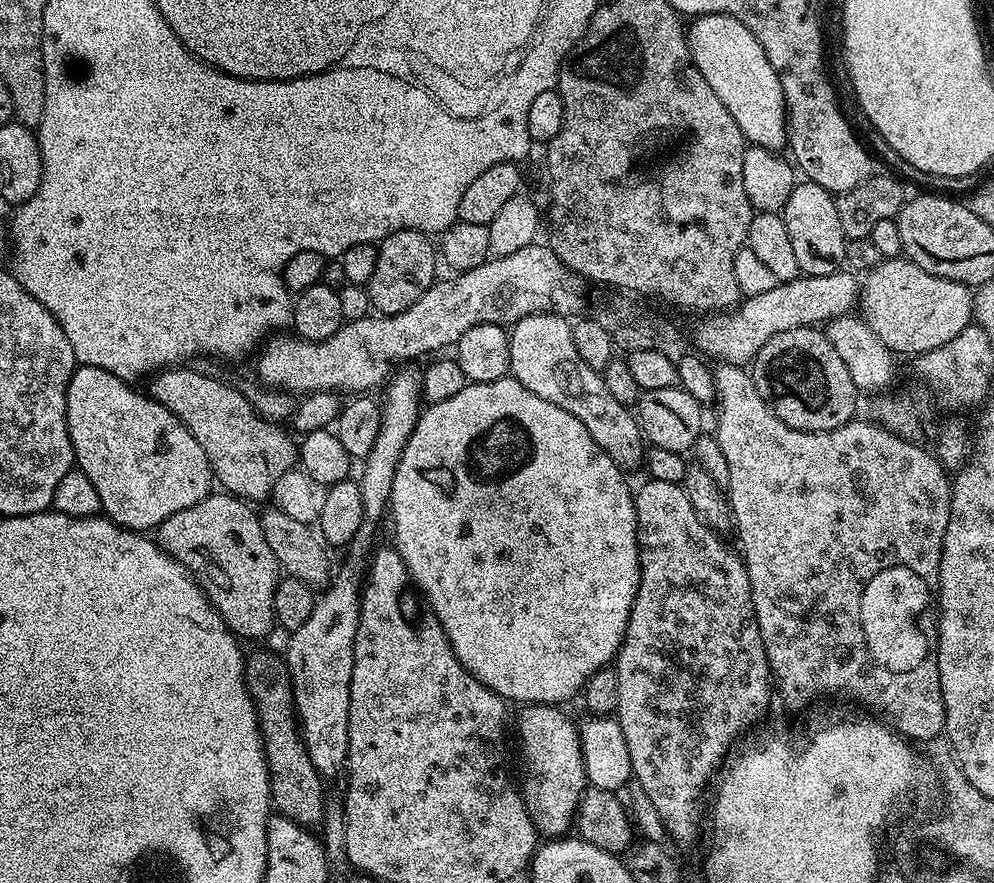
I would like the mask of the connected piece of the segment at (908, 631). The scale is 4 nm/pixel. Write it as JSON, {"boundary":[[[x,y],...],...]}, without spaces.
{"boundary":[[[888,570],[880,574],[874,582],[866,584],[864,602],[858,604],[856,628],[862,656],[874,664],[874,656],[894,670],[912,668],[924,654],[924,642],[918,638],[920,634],[910,624],[912,614],[924,602],[924,584],[906,570]]]}

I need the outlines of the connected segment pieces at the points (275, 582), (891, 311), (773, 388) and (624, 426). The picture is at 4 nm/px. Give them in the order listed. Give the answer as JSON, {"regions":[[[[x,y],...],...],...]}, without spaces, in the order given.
{"regions":[[[[216,490],[194,506],[186,506],[186,510],[170,514],[170,518],[166,518],[166,522],[162,522],[154,532],[164,553],[174,557],[184,567],[185,572],[194,577],[200,589],[208,596],[208,601],[226,622],[228,631],[245,641],[260,640],[271,628],[277,627],[274,594],[282,579],[281,566],[266,542],[266,534],[262,534],[257,509],[252,508],[255,507],[239,496]]],[[[884,258],[879,261],[877,268],[872,268],[868,272],[868,277],[862,280],[862,287],[859,289],[858,312],[868,323],[870,330],[878,334],[878,338],[893,353],[912,352],[919,354],[929,352],[935,348],[946,346],[950,338],[962,334],[962,330],[968,324],[973,323],[972,298],[973,289],[962,282],[954,282],[946,278],[938,278],[922,266],[918,266],[907,258]]],[[[819,327],[795,328],[786,330],[782,334],[774,334],[762,350],[758,350],[755,360],[750,365],[752,381],[758,386],[758,394],[794,430],[803,432],[825,432],[834,430],[838,426],[847,424],[849,420],[857,415],[856,395],[858,389],[850,370],[846,370],[846,362],[842,362],[838,350],[830,346],[827,335]]],[[[539,312],[538,314],[530,314],[526,318],[519,320],[517,324],[511,325],[510,335],[510,373],[511,379],[522,382],[522,386],[526,386],[526,390],[530,390],[530,394],[538,394],[538,398],[546,398],[546,402],[554,402],[554,406],[562,406],[562,410],[566,410],[570,414],[574,414],[574,418],[578,418],[582,422],[582,426],[586,426],[586,430],[590,430],[590,438],[594,438],[594,442],[598,442],[598,446],[602,446],[602,450],[606,450],[610,454],[610,458],[621,470],[629,470],[628,468],[636,468],[645,463],[646,460],[646,441],[640,431],[640,422],[630,411],[629,405],[618,402],[618,398],[614,398],[614,394],[610,394],[606,390],[606,382],[603,375],[597,369],[591,368],[578,354],[578,346],[574,346],[574,334],[572,333],[572,324],[565,317],[557,316],[555,312]]]]}

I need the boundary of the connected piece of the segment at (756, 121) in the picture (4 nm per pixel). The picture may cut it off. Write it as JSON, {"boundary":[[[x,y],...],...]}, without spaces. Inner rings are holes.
{"boundary":[[[726,14],[695,17],[687,25],[686,35],[692,65],[710,82],[710,90],[722,98],[722,106],[738,122],[745,141],[757,148],[783,149],[788,139],[788,110],[782,82],[774,74],[774,66],[770,66],[758,38],[738,18]]]}

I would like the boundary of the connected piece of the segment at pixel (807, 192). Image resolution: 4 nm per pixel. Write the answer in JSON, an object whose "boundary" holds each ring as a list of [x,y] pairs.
{"boundary":[[[812,180],[797,183],[783,210],[786,230],[790,230],[790,243],[798,258],[801,273],[821,276],[841,271],[847,257],[846,238],[842,234],[842,221],[838,218],[836,196]]]}

